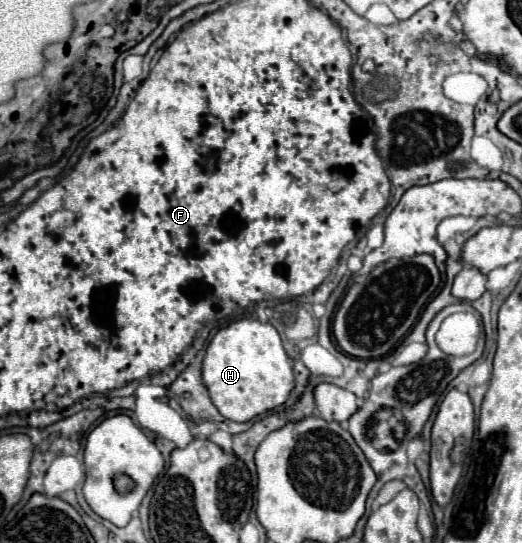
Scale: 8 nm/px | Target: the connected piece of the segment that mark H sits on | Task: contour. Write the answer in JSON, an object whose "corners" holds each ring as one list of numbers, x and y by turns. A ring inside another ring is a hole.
{"corners":[[250,317,250,319,234,321,232,325,220,329,212,337,204,363,202,363,202,381,208,387,210,399,218,407,218,411,226,419,242,423,242,421,250,421,258,415,264,415,272,409,278,409,288,401,288,397,294,389,294,369,292,369,290,357,284,351,278,331,270,323,260,323,258,319]]}

